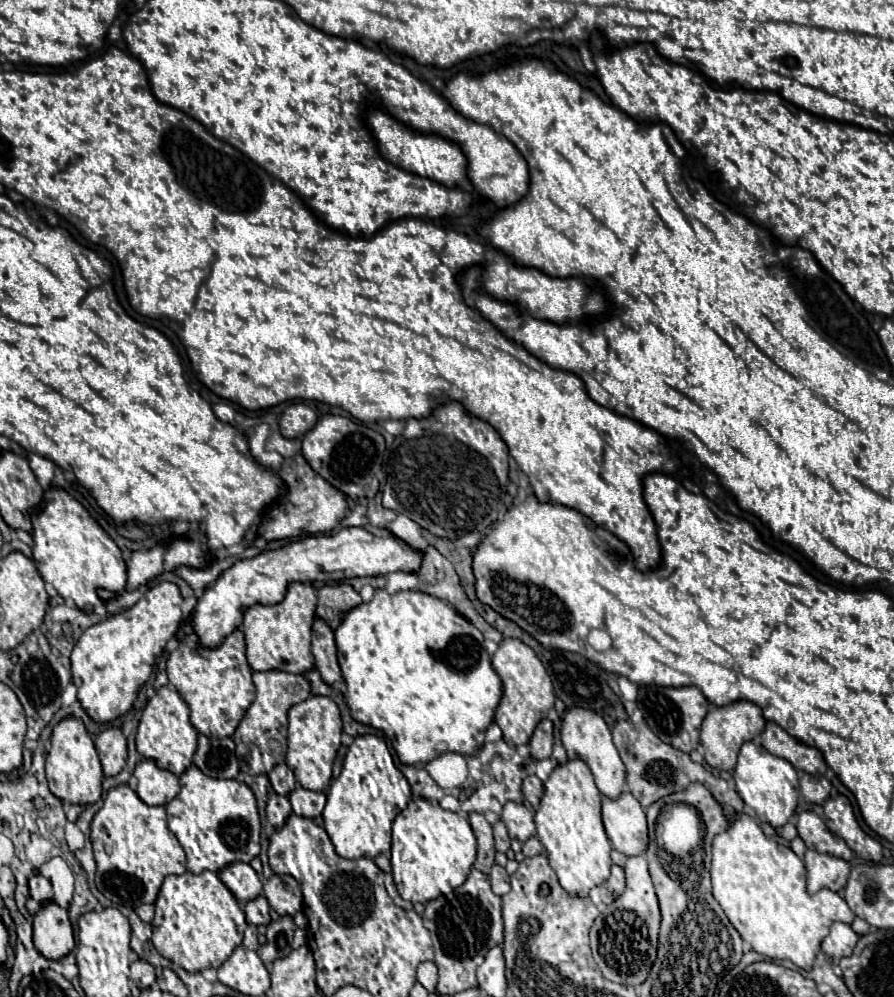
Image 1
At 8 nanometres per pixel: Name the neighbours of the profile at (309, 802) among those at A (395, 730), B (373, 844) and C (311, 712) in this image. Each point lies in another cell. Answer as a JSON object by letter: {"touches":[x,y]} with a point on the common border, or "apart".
{"A":"apart","B":{"touches":[325,802]},"C":{"touches":[310,788]}}

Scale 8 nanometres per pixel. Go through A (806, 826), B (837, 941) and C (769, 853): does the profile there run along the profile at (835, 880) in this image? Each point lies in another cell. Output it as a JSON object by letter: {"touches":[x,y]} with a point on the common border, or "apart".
{"A":{"touches":[828,854]},"B":"apart","C":{"touches":[817,890]}}

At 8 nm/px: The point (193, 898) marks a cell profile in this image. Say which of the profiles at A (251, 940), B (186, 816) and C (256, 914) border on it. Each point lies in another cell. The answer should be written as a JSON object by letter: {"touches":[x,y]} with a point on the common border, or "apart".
{"A":{"touches":[243,933]},"B":{"touches":[202,871]},"C":{"touches":[245,914]}}

